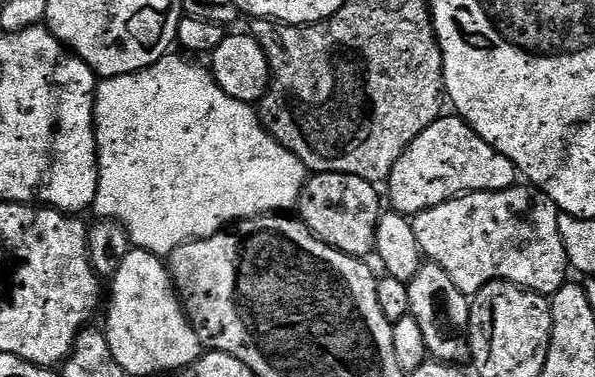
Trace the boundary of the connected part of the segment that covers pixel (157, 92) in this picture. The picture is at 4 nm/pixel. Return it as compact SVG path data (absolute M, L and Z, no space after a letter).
M166 55L143 71L104 78L97 87L95 111L93 112L93 126L97 132L99 187L95 191L95 199L91 206L92 212L97 212L98 218L120 224L129 237L130 246L153 253L162 259L168 258L169 254L175 252L180 245L213 237L234 223L248 221L251 217L284 214L292 205L294 208L300 202L301 192L307 180L305 164L265 130L265 124L262 123L258 110L250 102L240 101L227 95L227 91L219 87L212 72L206 66L204 69L203 66L196 65L193 62L196 60L186 59L184 56L181 56L182 58L173 56Z

